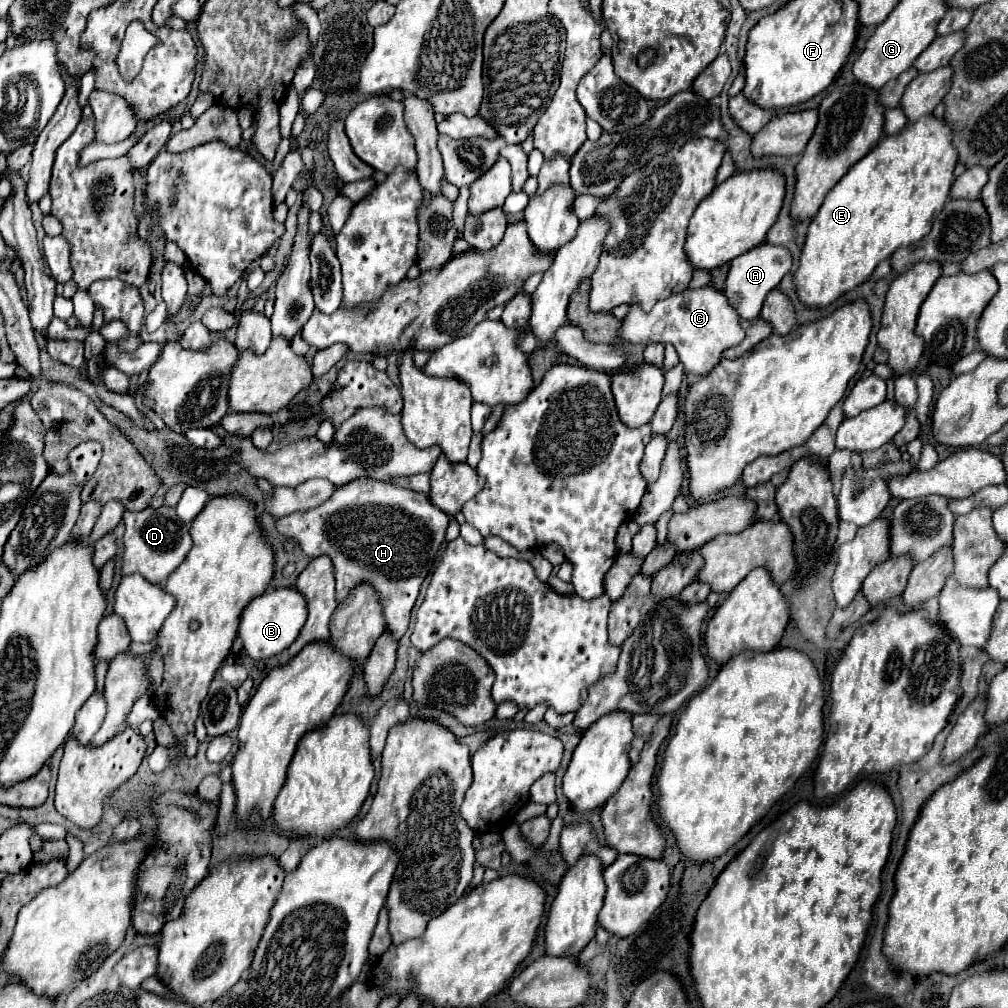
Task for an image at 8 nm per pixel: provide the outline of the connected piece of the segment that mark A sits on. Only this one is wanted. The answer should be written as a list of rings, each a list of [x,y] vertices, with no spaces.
[[[759,244],[747,252],[743,252],[741,256],[737,256],[735,260],[731,260],[731,268],[729,268],[729,276],[725,282],[725,290],[727,296],[731,296],[737,304],[737,312],[741,318],[745,320],[755,320],[761,314],[763,308],[763,300],[765,296],[779,286],[781,278],[791,270],[793,258],[791,252],[783,246],[775,246],[775,244]]]

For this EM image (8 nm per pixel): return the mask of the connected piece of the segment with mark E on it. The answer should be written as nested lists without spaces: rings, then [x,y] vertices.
[[[927,114],[913,124],[907,124],[901,132],[883,136],[879,144],[863,160],[859,160],[859,164],[855,164],[839,180],[839,184],[835,184],[835,188],[831,188],[827,200],[821,204],[807,230],[807,242],[795,272],[797,294],[805,306],[823,308],[835,302],[841,294],[865,282],[877,264],[889,258],[899,246],[915,244],[927,236],[933,216],[949,200],[949,190],[955,180],[953,170],[957,166],[957,150],[951,134],[951,126],[945,122],[945,118]]]

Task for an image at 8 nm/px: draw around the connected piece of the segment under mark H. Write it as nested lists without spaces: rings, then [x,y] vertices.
[[[355,480],[355,484],[337,488],[331,500],[323,502],[321,508],[313,508],[311,512],[299,512],[299,514],[279,518],[277,530],[283,536],[295,538],[301,550],[309,558],[325,554],[333,560],[339,602],[349,594],[349,590],[357,582],[367,582],[373,588],[377,588],[383,600],[381,604],[383,604],[387,628],[399,640],[407,632],[411,608],[415,606],[419,588],[435,562],[439,546],[445,542],[445,532],[447,532],[449,522],[451,522],[451,516],[447,516],[437,506],[433,506],[433,502],[427,496],[419,496],[419,492],[417,494],[407,492],[405,488],[399,488],[393,484],[379,484],[373,480]]]

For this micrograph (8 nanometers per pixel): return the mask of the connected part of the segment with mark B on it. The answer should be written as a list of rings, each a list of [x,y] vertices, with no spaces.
[[[295,588],[267,590],[263,596],[253,598],[241,614],[239,636],[243,638],[245,652],[255,660],[281,654],[295,642],[295,636],[299,636],[305,620],[307,620],[307,602],[299,594],[299,590]]]

